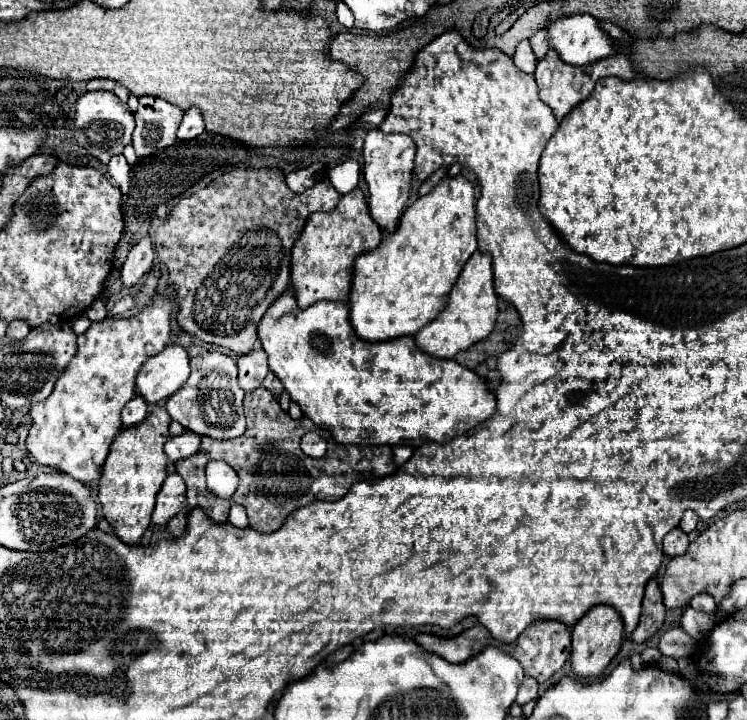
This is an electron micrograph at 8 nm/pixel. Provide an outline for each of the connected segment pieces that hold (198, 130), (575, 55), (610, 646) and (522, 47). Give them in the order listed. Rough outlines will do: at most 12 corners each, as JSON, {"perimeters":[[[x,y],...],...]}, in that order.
{"perimeters":[[[197,108],[185,112],[177,140],[201,136],[203,116]],[[591,14],[557,18],[545,32],[563,62],[615,54]],[[595,606],[573,626],[571,664],[599,676],[623,642],[611,606]],[[527,40],[519,42],[511,56],[515,66],[529,74],[537,60]]]}

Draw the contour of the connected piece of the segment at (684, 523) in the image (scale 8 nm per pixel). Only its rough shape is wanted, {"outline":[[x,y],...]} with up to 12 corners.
{"outline":[[687,510],[679,528],[685,534],[695,530],[699,516]]}

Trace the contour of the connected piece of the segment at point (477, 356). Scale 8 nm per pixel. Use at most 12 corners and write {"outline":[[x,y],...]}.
{"outline":[[499,300],[499,318],[485,340],[455,360],[475,370],[487,356],[509,350],[521,334],[519,312]]}

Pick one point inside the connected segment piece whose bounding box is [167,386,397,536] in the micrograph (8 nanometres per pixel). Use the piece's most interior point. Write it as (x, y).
(275, 478)

